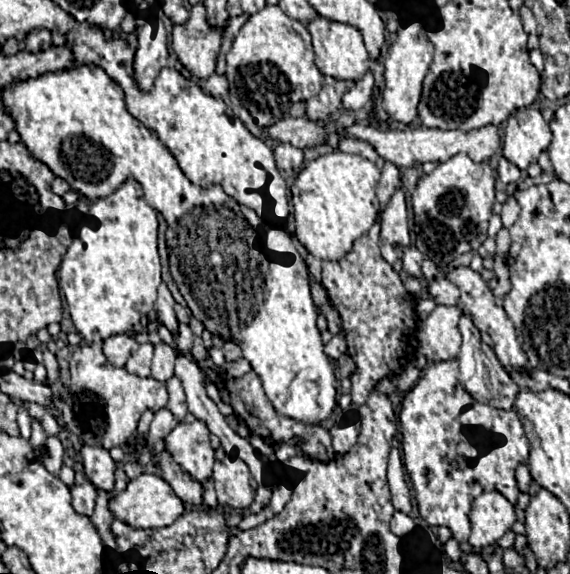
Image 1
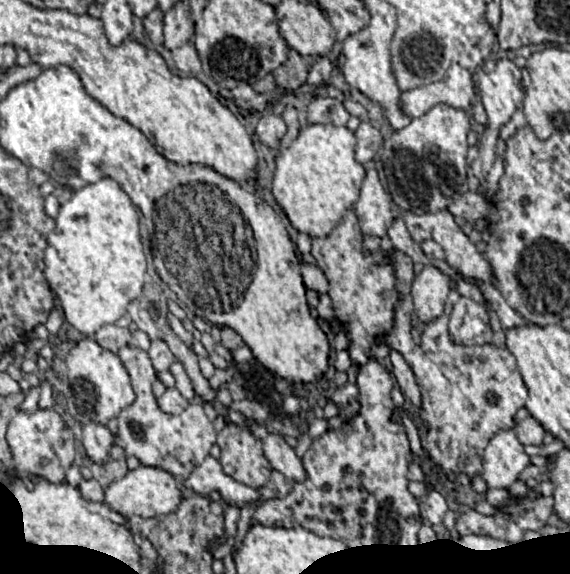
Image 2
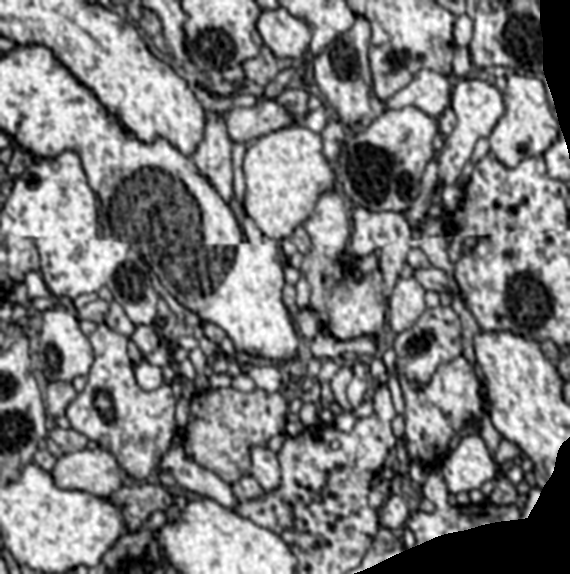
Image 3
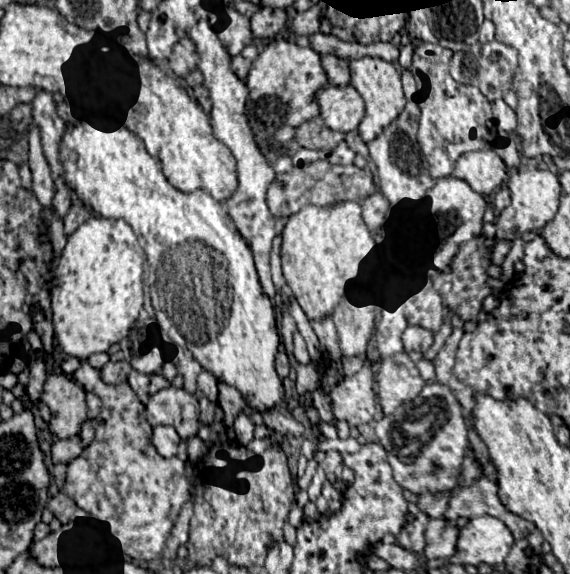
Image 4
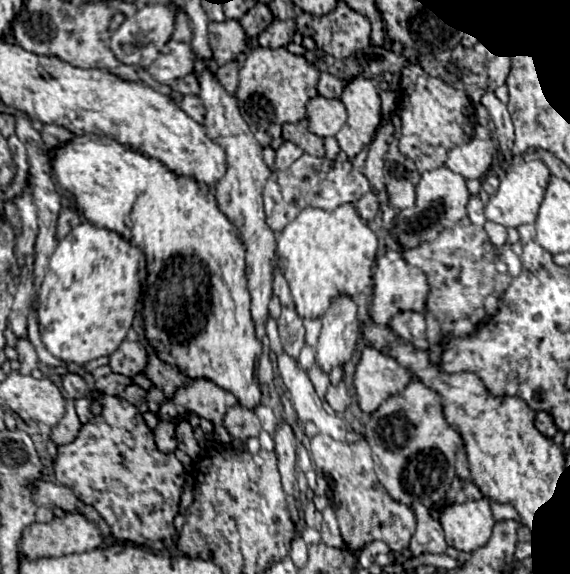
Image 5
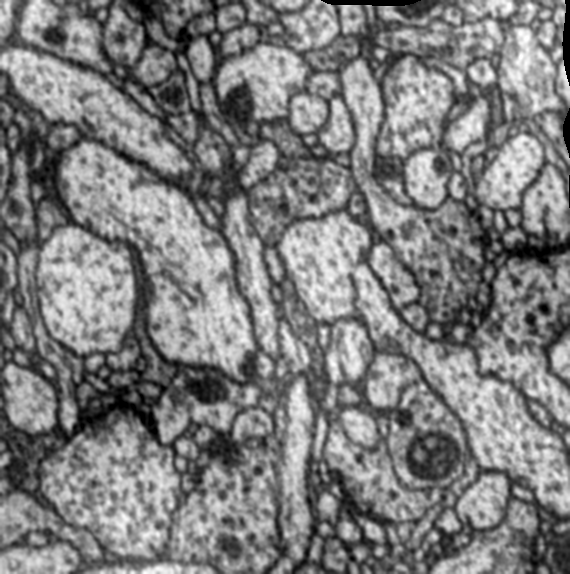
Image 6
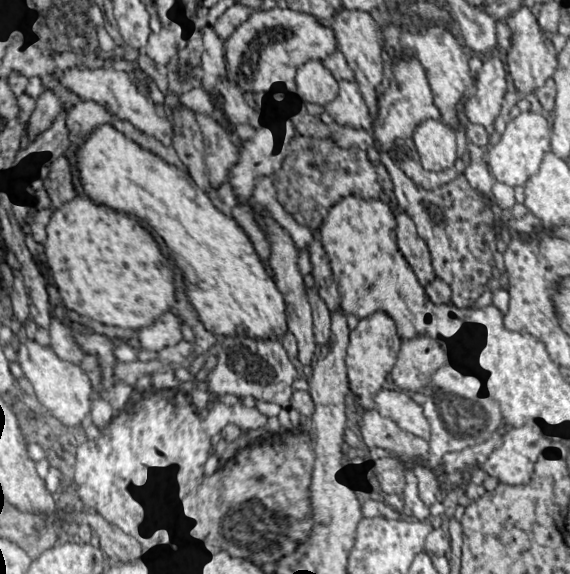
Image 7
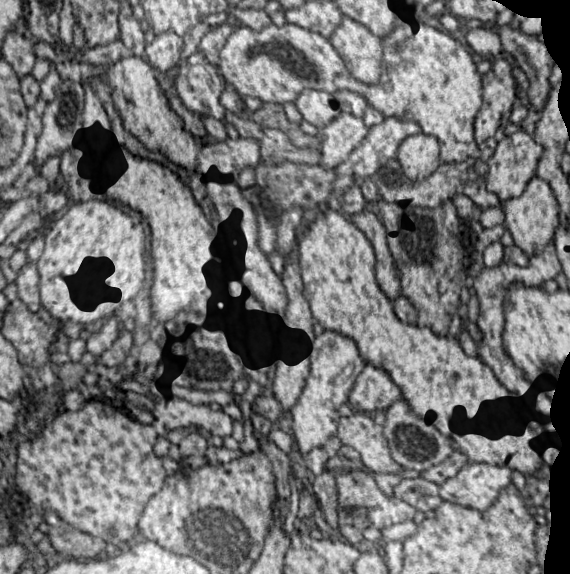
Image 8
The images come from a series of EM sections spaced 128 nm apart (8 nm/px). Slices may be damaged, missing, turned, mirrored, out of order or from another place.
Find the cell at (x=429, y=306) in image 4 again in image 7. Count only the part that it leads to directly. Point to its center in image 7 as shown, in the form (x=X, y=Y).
(x=412, y=248)

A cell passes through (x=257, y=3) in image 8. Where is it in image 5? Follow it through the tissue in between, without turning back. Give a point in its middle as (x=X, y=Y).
(x=283, y=8)

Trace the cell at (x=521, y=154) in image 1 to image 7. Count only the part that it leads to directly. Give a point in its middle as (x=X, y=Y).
(x=515, y=158)

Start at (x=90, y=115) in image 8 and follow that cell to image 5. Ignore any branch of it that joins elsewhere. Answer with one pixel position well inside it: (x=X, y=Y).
(x=54, y=136)

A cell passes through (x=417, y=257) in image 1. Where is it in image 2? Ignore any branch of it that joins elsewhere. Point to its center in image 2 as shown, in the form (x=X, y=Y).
(x=402, y=239)

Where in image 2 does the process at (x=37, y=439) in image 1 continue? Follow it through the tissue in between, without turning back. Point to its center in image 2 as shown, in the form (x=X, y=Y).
(x=45, y=390)

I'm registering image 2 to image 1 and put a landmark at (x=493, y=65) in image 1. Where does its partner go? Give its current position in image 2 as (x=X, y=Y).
(x=455, y=19)

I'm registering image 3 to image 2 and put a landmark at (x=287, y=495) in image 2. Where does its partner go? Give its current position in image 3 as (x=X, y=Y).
(x=249, y=488)

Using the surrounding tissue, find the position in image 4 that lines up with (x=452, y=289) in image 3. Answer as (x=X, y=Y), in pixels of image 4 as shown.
(x=454, y=365)

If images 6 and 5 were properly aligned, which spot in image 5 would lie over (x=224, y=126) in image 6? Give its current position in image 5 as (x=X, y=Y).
(x=247, y=121)

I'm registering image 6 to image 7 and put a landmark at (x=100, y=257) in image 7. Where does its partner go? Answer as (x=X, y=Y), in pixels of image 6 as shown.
(x=85, y=276)

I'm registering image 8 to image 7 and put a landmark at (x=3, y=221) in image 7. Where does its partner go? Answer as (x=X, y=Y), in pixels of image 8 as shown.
(x=6, y=231)

